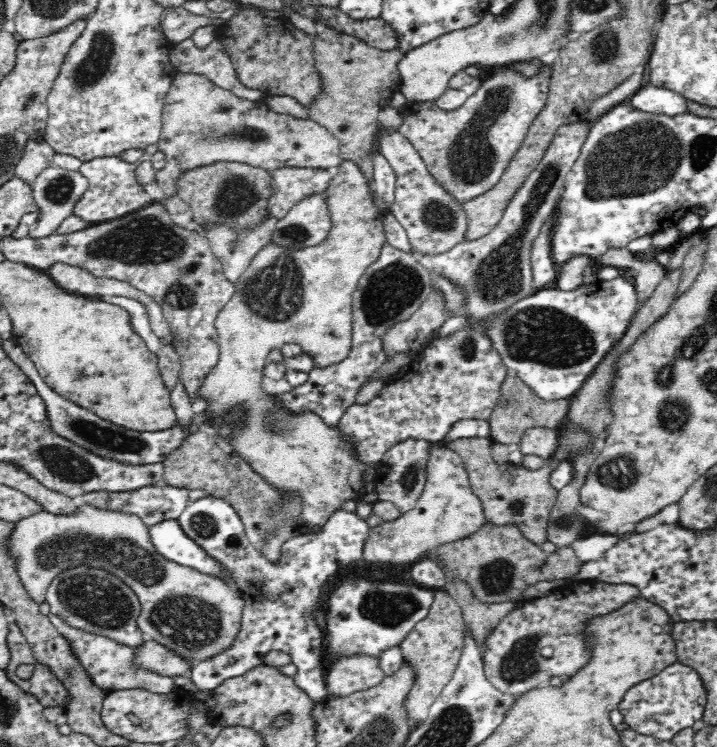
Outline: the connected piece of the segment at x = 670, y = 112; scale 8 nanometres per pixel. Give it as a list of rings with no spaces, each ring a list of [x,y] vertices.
[[[652,84],[640,88],[627,104],[657,115],[678,116],[691,113],[686,97],[679,92],[658,88]]]

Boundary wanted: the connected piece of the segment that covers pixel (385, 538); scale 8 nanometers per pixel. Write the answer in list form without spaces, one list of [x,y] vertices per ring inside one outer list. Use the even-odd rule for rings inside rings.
[[[444,444],[432,446],[426,484],[416,506],[392,522],[369,528],[361,558],[376,564],[410,564],[425,558],[433,548],[451,543],[476,532],[484,523],[482,501],[472,492],[470,477],[460,453]]]

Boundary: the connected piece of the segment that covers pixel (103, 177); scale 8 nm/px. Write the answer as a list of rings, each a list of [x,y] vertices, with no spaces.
[[[117,156],[98,157],[82,163],[79,171],[88,179],[89,185],[84,194],[73,204],[71,214],[83,220],[85,224],[97,225],[153,204],[152,197],[134,178],[135,166],[136,163],[129,163]]]

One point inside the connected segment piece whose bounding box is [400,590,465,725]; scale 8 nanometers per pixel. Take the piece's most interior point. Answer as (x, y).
(433, 645)

